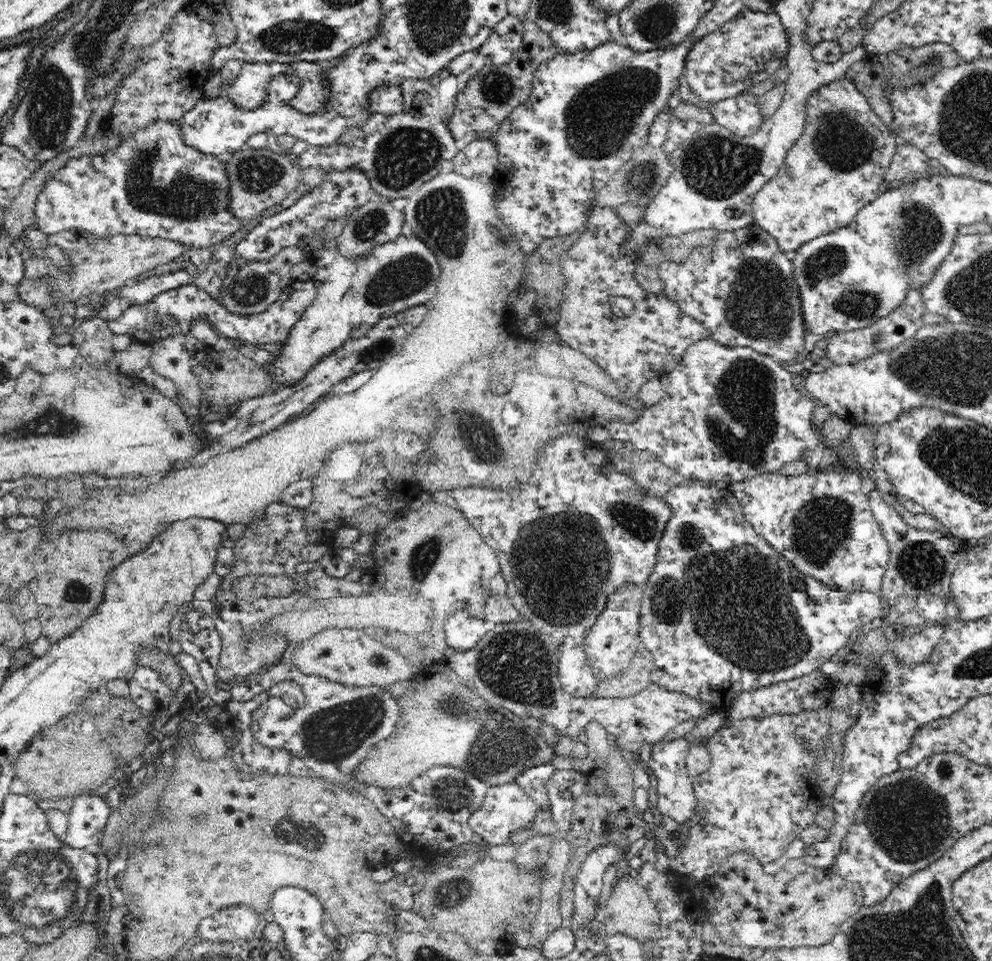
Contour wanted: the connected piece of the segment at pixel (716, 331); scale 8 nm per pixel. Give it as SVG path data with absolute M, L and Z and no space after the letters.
M756 223L718 232L710 246L696 248L682 264L664 262L660 266L660 276L666 286L664 294L670 297L682 312L702 324L706 334L720 344L750 347L756 352L774 357L778 362L794 361L798 354L804 354L806 334L809 332L792 255L782 250L776 239Z

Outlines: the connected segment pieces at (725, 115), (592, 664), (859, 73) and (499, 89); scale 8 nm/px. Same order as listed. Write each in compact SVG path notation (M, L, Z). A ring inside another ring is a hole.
M746 93L723 100L713 110L715 120L738 136L751 135L764 121L758 113L757 101L758 98Z
M624 583L610 596L606 597L604 610L594 620L594 624L586 630L583 639L586 664L592 671L592 677L596 682L604 682L608 679L625 675L631 664L636 661L636 656L643 652L639 635L639 616L643 587L634 583Z
M932 42L924 46L904 46L890 52L870 53L861 61L853 64L845 74L851 78L856 86L867 96L875 113L883 119L889 130L896 136L901 136L901 130L895 126L895 109L891 94L894 91L915 89L924 86L924 83L935 79L942 71L956 68L965 61L956 52L956 49L944 42Z
M524 19L523 22L523 41L514 58L502 66L482 67L476 76L469 80L464 92L457 96L456 110L449 127L458 141L466 134L495 130L495 127L498 127L503 118L508 116L517 104L528 98L535 70L539 64L550 60L556 54L556 49L546 33L532 22L526 22Z

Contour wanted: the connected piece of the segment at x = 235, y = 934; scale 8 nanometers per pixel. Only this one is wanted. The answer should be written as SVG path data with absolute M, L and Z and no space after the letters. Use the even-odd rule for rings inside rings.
M236 905L221 909L214 916L202 922L199 932L203 940L236 940L236 938L251 938L259 932L262 922L251 909L243 905Z

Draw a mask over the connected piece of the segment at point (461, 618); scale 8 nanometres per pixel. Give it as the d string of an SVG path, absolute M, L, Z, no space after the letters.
M456 611L445 622L448 647L458 653L471 651L486 636L489 626L490 624L471 617L466 611Z

